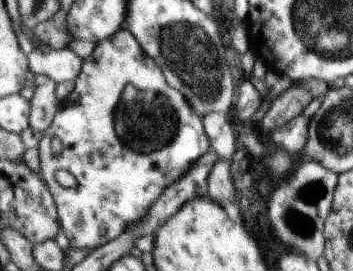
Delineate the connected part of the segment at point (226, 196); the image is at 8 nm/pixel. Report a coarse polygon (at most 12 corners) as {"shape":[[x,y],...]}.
{"shape":[[219,157],[206,194],[219,205],[237,204],[231,159]]}

